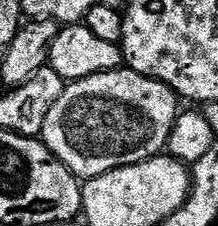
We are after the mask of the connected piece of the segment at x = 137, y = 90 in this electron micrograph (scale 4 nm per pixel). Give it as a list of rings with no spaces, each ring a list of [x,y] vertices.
[[[129,68],[100,72],[63,85],[60,100],[52,104],[52,112],[48,112],[48,120],[44,120],[40,137],[47,148],[74,173],[75,178],[95,178],[122,166],[140,164],[159,157],[169,147],[172,130],[180,113],[178,105],[180,99],[173,88],[160,80]]]

